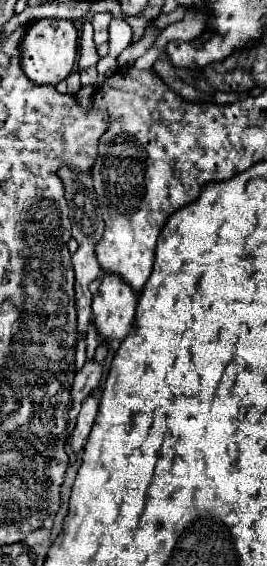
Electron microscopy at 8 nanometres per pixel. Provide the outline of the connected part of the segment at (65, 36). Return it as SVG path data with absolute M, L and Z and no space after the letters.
M37 19L29 25L27 35L21 41L21 65L25 75L39 85L57 85L65 81L77 59L79 33L69 19Z

